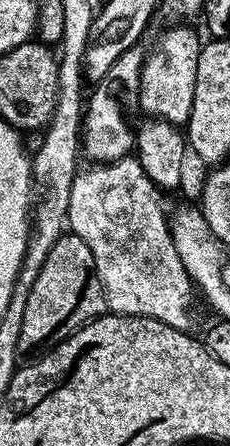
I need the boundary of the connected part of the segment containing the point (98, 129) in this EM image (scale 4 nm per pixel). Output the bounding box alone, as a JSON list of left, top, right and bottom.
[83,44,146,163]

